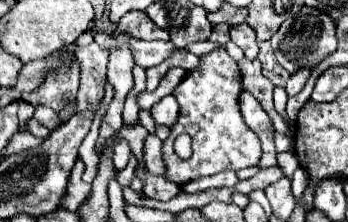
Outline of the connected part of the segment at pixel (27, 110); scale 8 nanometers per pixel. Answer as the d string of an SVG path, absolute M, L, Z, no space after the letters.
M19 101L19 127L21 127L21 129L25 129L27 121L33 117L33 111L35 111L33 105L29 105L29 103L25 103L25 101Z

